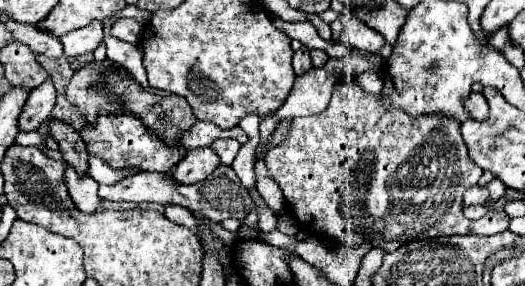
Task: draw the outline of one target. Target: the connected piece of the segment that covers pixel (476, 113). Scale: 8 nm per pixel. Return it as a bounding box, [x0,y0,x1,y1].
[463,93,487,119]

